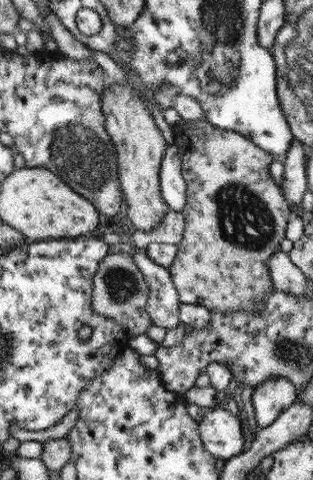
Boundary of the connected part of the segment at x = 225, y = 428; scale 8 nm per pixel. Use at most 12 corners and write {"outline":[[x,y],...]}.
{"outline":[[211,409],[197,424],[217,459],[242,453],[241,421]]}

